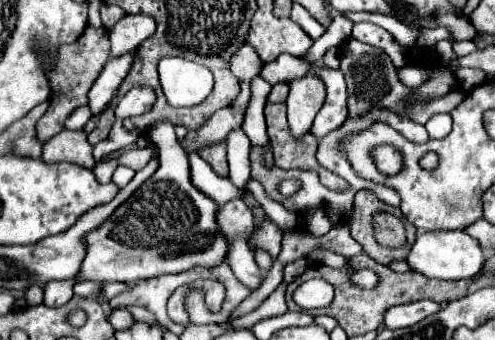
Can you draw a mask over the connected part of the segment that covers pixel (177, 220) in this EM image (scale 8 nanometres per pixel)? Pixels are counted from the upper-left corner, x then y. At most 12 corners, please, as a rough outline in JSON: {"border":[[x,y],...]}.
{"border":[[174,128],[160,168],[86,236],[82,280],[216,268],[218,204]]}

